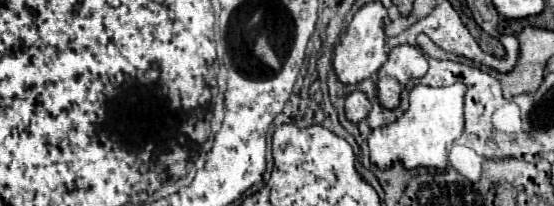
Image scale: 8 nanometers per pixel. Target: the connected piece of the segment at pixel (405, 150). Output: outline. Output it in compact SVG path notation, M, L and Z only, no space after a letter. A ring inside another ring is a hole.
M463 82L441 88L415 86L409 94L409 110L395 124L371 132L369 136L371 162L375 162L379 168L389 168L395 160L401 160L405 168L433 166L443 170L447 166L451 142L463 134L465 92L467 86Z

